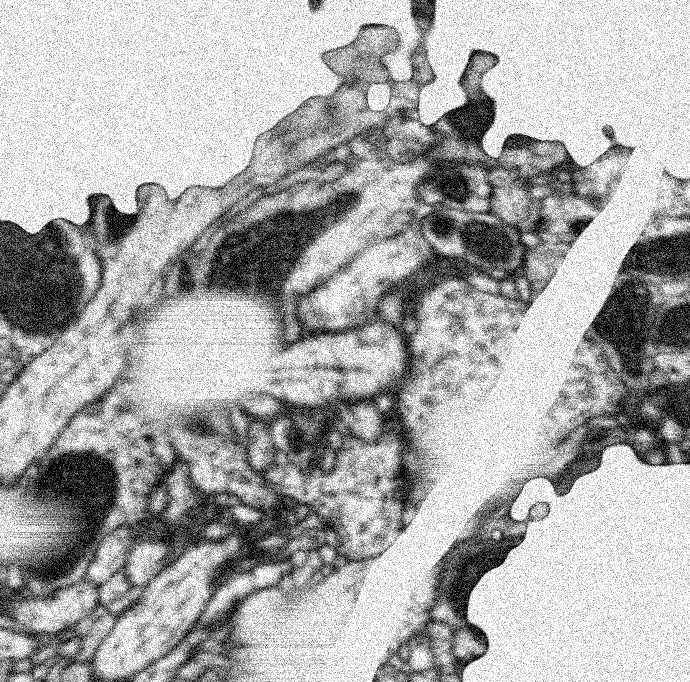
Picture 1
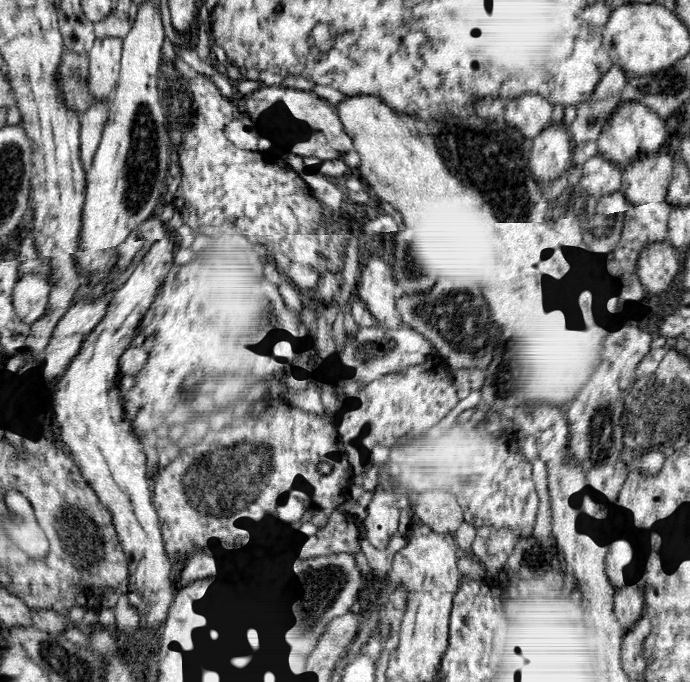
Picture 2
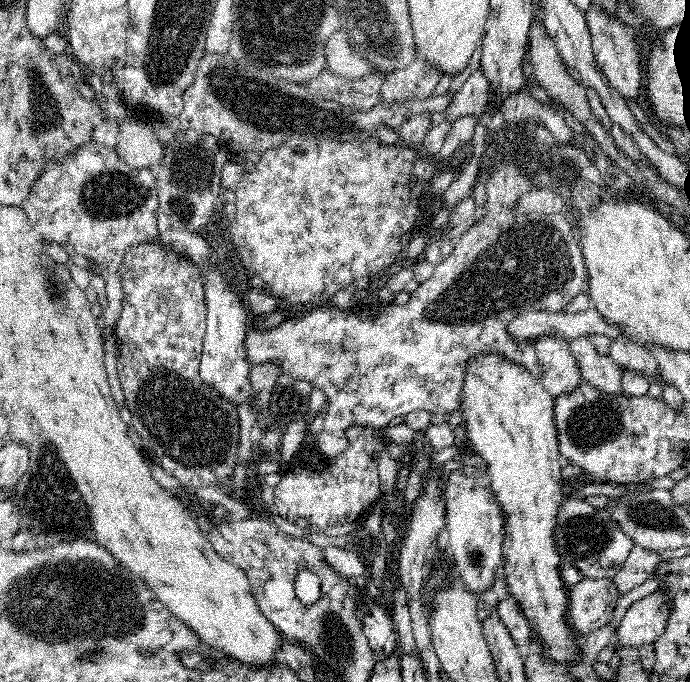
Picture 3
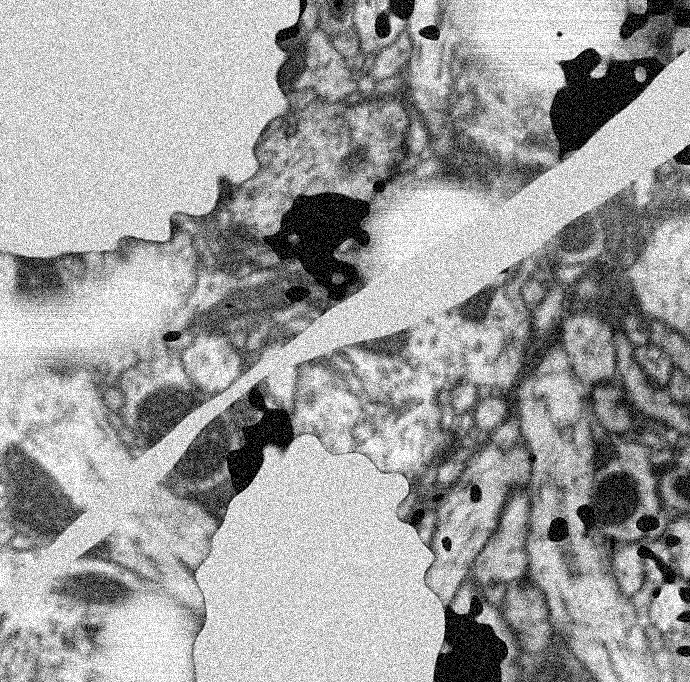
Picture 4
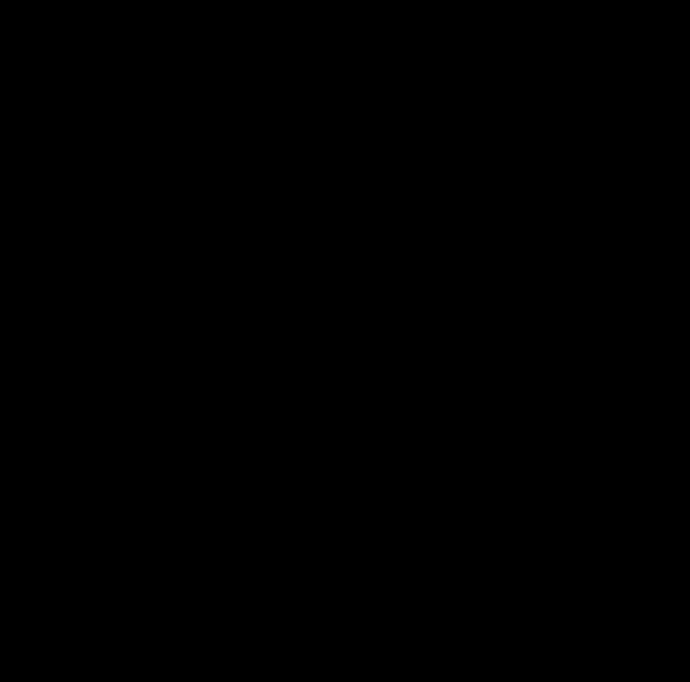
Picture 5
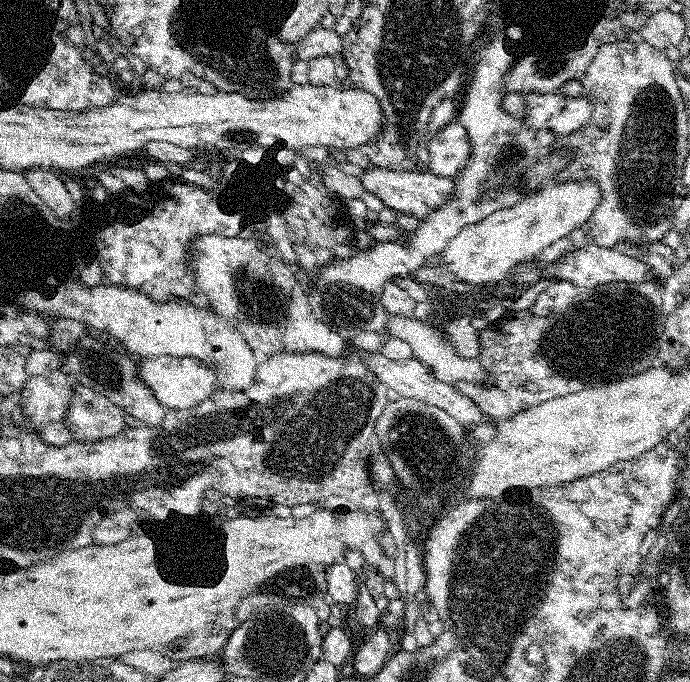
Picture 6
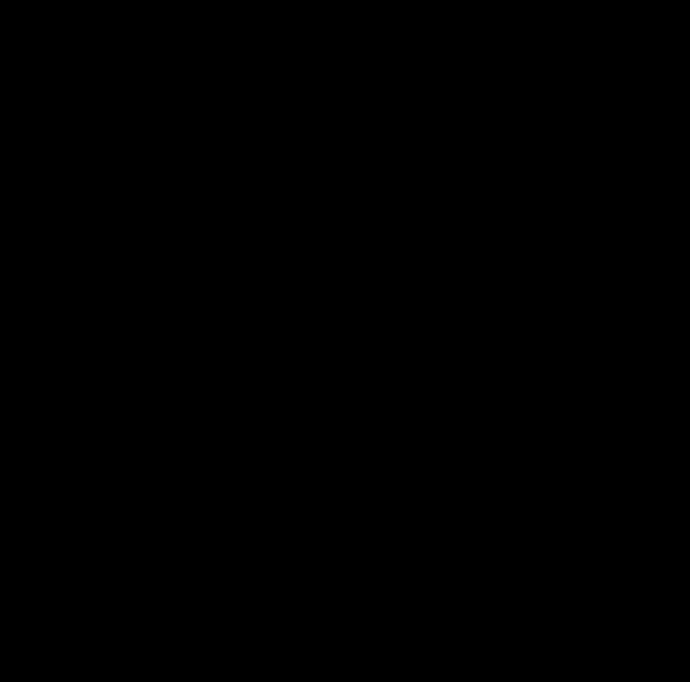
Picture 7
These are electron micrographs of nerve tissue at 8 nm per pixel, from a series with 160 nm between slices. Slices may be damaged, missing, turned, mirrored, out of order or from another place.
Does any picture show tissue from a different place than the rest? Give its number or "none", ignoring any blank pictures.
none

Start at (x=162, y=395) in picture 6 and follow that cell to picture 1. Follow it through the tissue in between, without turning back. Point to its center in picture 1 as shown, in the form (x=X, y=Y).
(x=388, y=261)

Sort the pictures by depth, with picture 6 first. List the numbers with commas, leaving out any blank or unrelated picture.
6, 1, 3, 4, 2

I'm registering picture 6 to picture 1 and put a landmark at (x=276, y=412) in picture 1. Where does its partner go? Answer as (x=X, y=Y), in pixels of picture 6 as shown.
(x=364, y=330)

